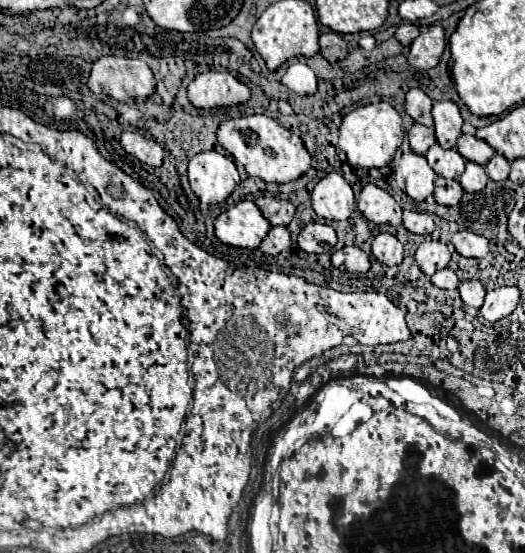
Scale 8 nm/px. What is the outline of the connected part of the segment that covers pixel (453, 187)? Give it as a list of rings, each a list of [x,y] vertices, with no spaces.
[[[437,178],[435,180],[435,200],[437,204],[443,206],[455,206],[461,196],[463,196],[463,188],[459,184],[459,180],[447,180],[447,178]]]

